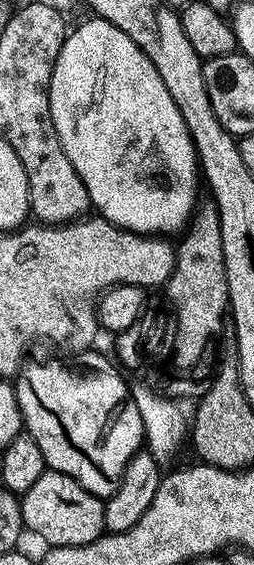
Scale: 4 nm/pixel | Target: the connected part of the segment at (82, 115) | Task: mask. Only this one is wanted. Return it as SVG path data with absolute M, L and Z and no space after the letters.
M97 16L91 19L67 33L54 65L50 107L56 136L88 188L91 207L101 217L137 234L171 236L190 222L199 201L200 167L194 142L152 60L120 28Z

